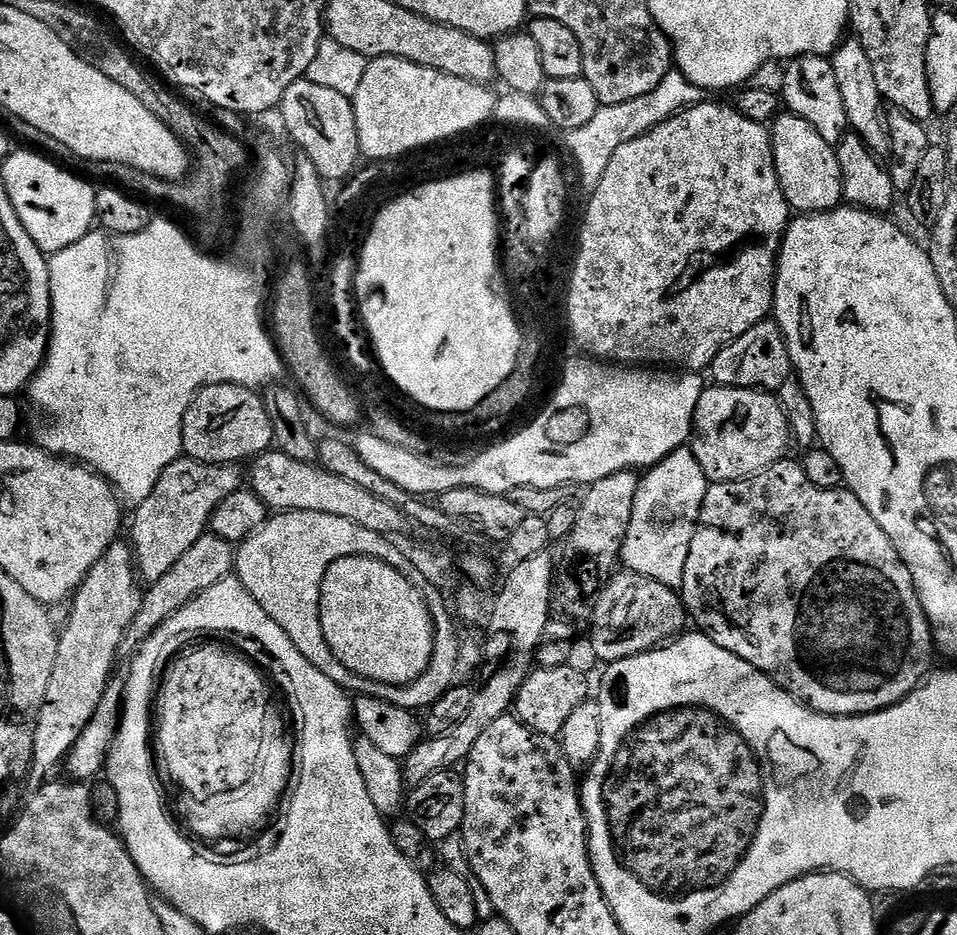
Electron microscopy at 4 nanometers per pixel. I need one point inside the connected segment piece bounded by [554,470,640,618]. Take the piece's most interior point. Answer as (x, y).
(591, 552)

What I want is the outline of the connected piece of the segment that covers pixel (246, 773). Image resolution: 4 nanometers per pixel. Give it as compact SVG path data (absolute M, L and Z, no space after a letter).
M204 644L201 648L194 649L193 652L182 653L176 661L173 659L167 665L166 671L159 681L158 695L154 701L154 720L158 725L154 732L154 759L162 769L166 780L166 775L168 775L169 782L176 787L176 792L180 795L176 804L180 807L185 822L188 823L187 831L194 832L206 840L222 840L226 836L240 836L243 832L250 832L259 824L264 823L268 815L279 806L280 799L282 799L282 804L294 776L294 744L293 741L292 744L288 741L284 720L280 717L279 710L272 705L272 696L268 693L269 681L266 679L265 673L253 661L239 651L236 652L231 652L230 649L223 648L220 644Z

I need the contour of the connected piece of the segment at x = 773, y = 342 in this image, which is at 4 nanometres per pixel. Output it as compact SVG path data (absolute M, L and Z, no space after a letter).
M769 318L758 322L758 326L750 326L742 338L730 342L730 346L726 346L718 358L714 358L710 375L721 388L758 388L771 393L780 389L787 380L793 379L790 350L775 319Z

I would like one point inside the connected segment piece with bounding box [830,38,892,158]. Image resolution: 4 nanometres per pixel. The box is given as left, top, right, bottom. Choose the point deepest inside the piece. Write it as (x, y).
(865, 105)

